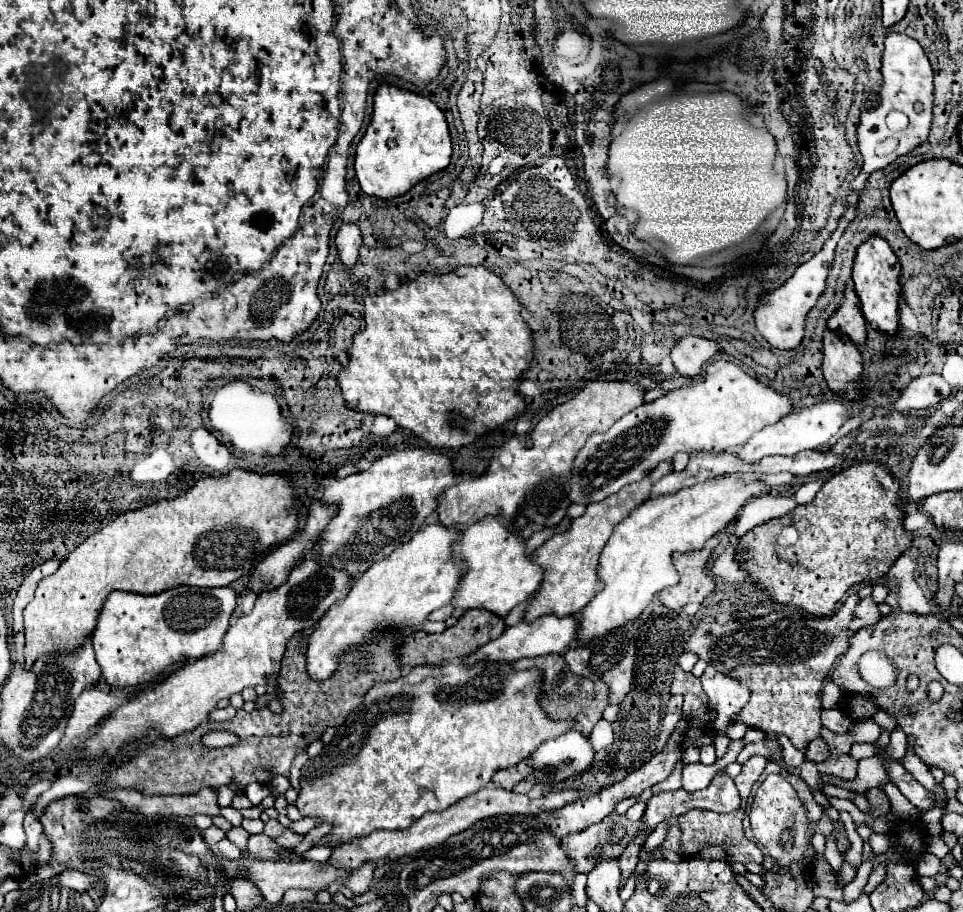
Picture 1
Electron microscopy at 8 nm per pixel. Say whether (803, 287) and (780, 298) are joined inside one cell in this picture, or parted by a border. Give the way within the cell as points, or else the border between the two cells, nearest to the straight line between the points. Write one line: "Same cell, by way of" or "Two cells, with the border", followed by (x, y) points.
Same cell, by way of (792, 289)

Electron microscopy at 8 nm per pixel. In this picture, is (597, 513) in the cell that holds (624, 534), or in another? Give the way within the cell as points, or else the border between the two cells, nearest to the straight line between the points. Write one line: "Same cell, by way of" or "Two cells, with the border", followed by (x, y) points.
Two cells, with the border (603, 585), (598, 576), (599, 559), (603, 549), (611, 538), (615, 527), (623, 519), (626, 519), (629, 513), (638, 506)

